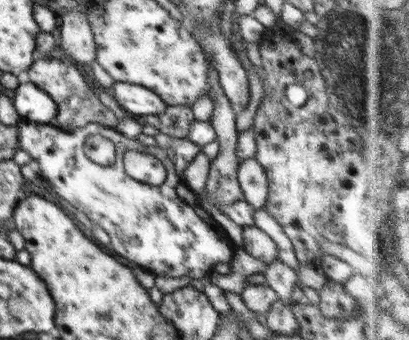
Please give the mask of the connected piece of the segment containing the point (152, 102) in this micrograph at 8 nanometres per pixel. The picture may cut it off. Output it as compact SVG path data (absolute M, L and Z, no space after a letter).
M115 81L109 91L135 117L159 116L168 106L158 94L141 85Z

